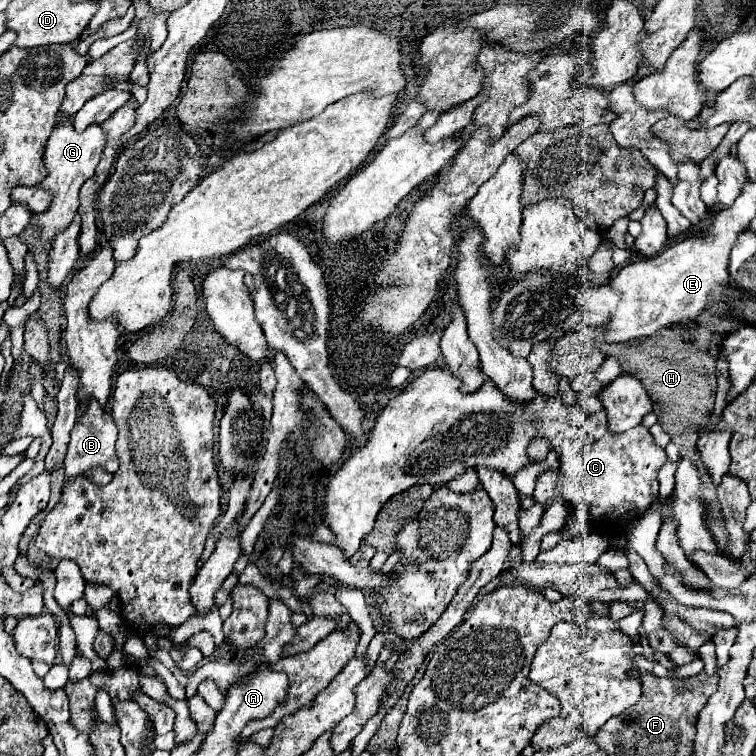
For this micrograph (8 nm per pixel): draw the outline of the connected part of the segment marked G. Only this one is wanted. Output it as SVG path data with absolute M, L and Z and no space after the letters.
M67 117L67 121L61 121L53 129L45 149L47 177L41 181L41 185L49 191L55 191L55 199L45 213L37 215L37 223L41 227L43 241L47 247L51 247L53 237L71 223L73 213L79 207L79 189L95 173L95 167L103 155L105 143L107 143L107 133L101 129L101 125L91 125L85 131L77 131L73 127L73 117Z

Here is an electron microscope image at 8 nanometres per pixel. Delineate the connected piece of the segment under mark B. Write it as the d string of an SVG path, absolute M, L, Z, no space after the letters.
M89 397L85 403L85 409L79 409L75 429L71 431L71 441L65 457L65 479L85 473L87 469L93 469L93 467L103 467L107 473L115 473L115 469L119 467L115 441L117 441L117 427L111 415L97 401L93 401L93 397Z

